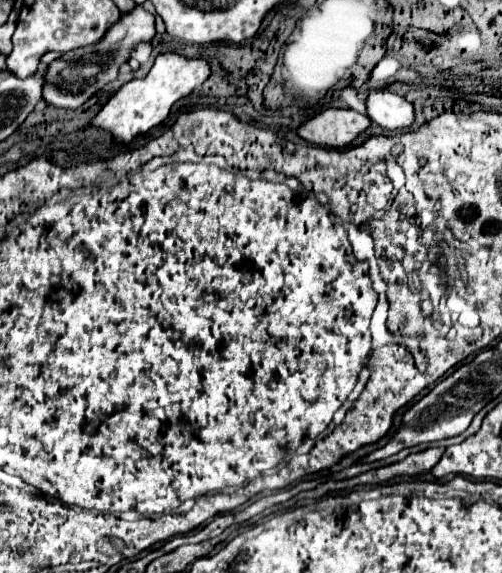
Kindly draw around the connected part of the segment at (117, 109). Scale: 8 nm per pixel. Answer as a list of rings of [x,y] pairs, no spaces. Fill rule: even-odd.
[[[171,51],[161,53],[161,55],[157,55],[147,77],[133,79],[133,81],[125,83],[107,101],[107,105],[99,111],[99,115],[91,121],[91,125],[105,129],[107,133],[111,133],[113,139],[127,143],[133,137],[159,125],[169,115],[173,103],[179,101],[181,97],[191,95],[191,91],[197,85],[201,85],[209,75],[211,75],[211,67],[205,59],[189,59],[179,53],[171,53]]]

